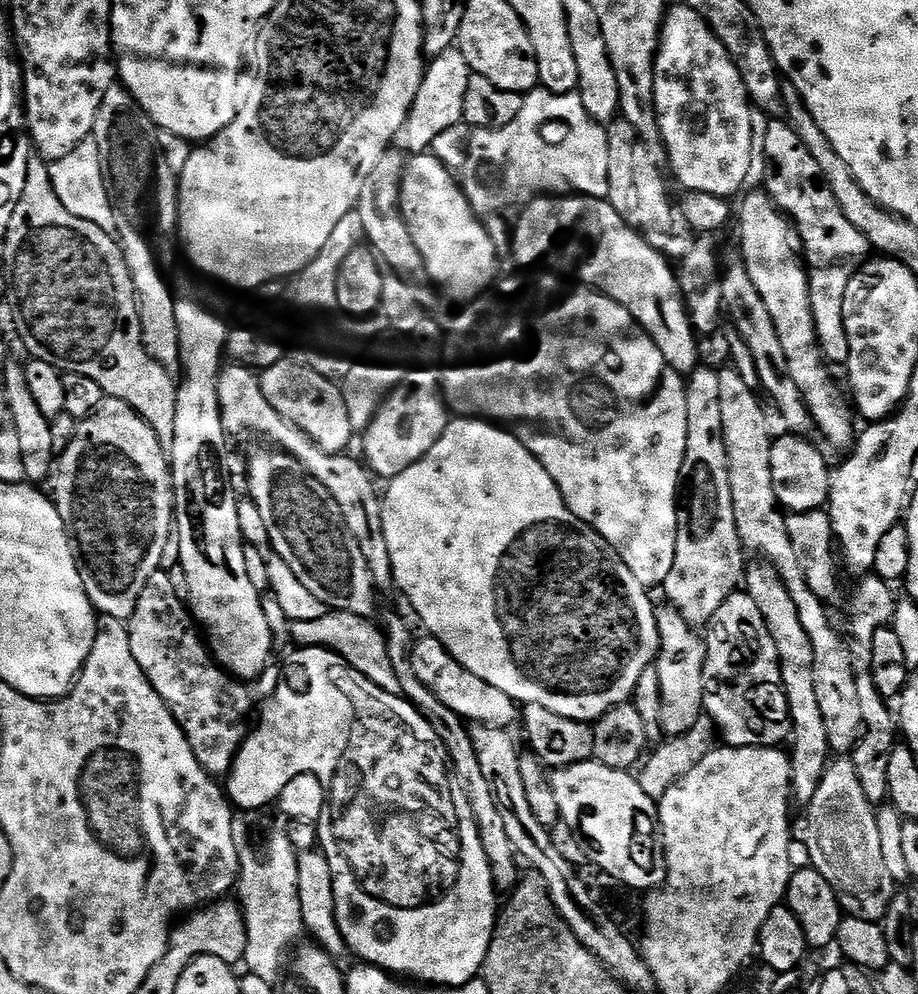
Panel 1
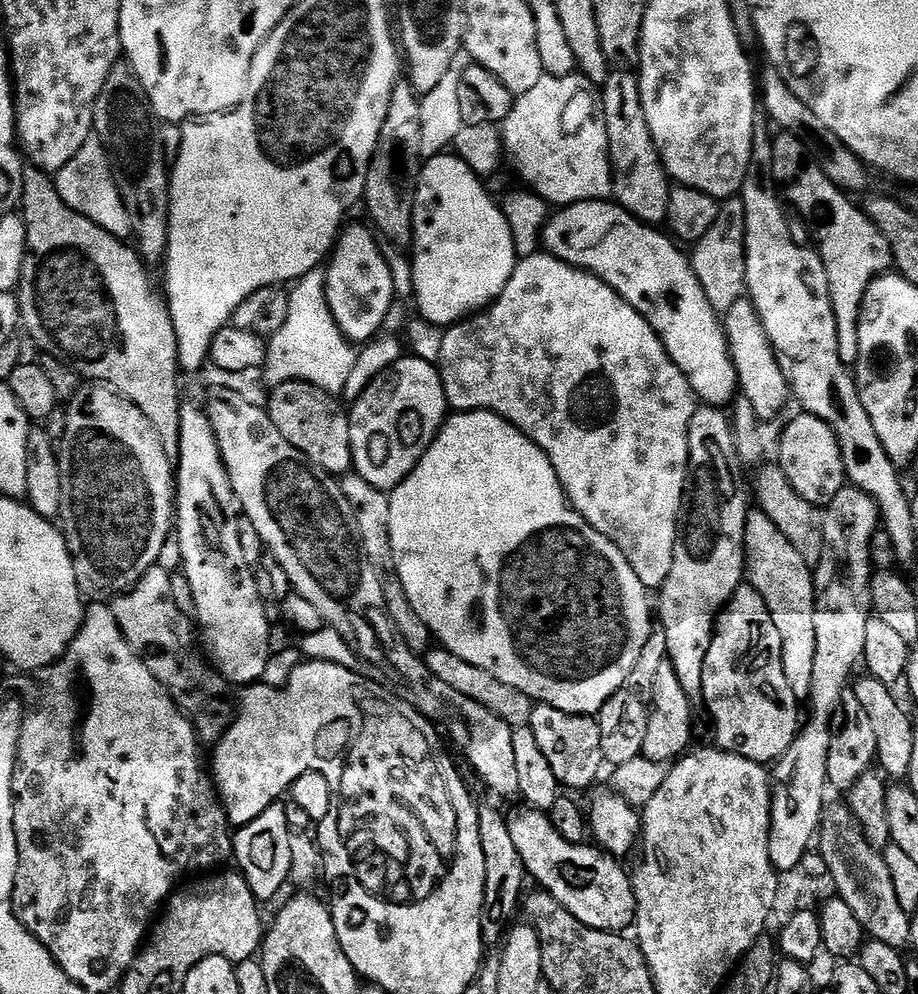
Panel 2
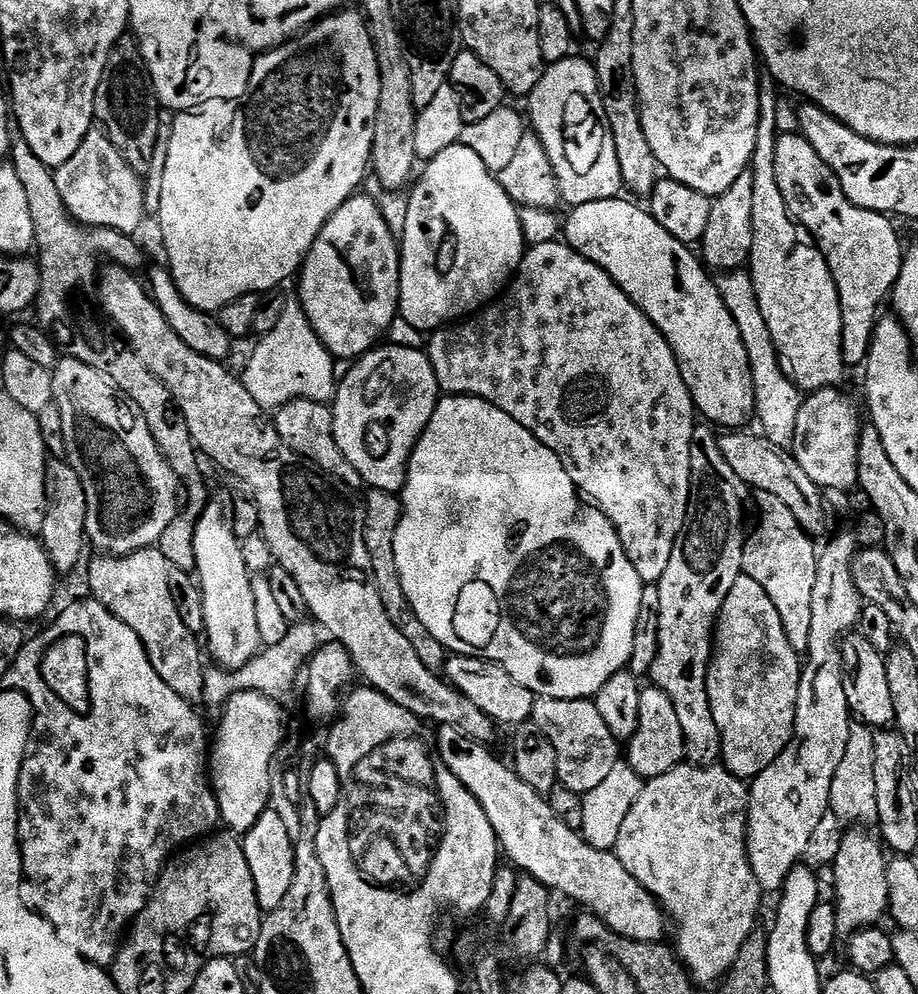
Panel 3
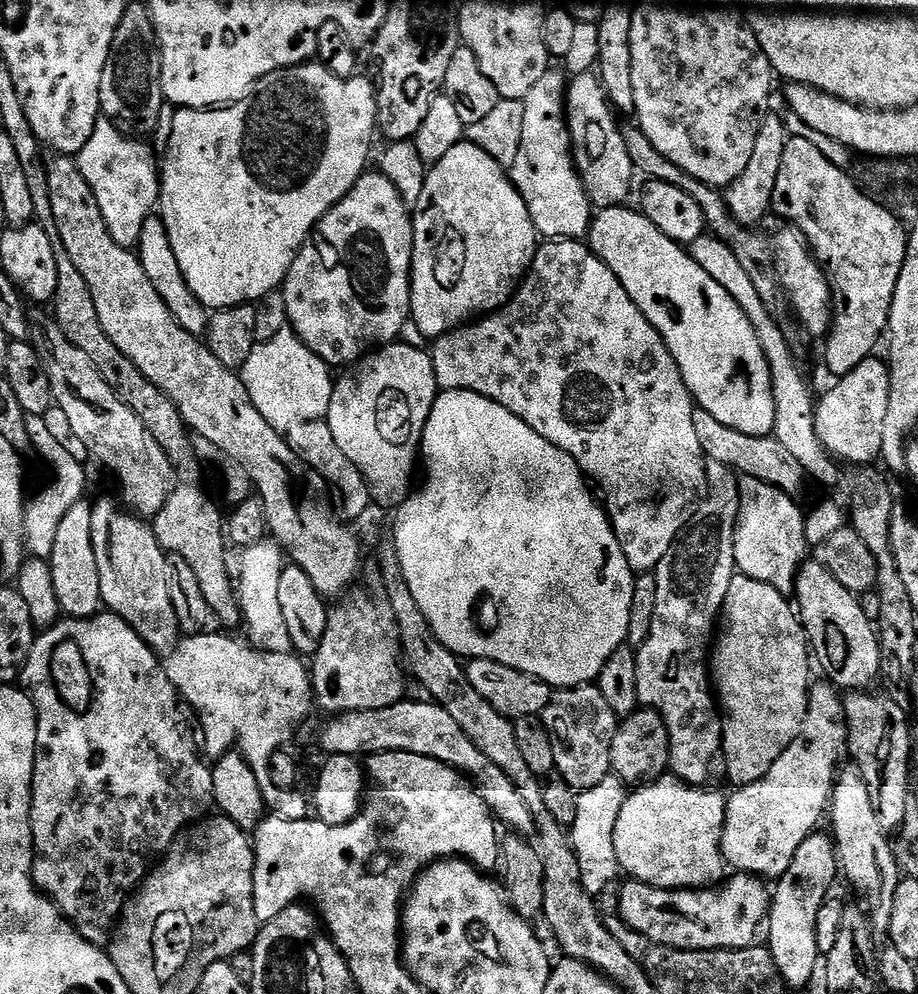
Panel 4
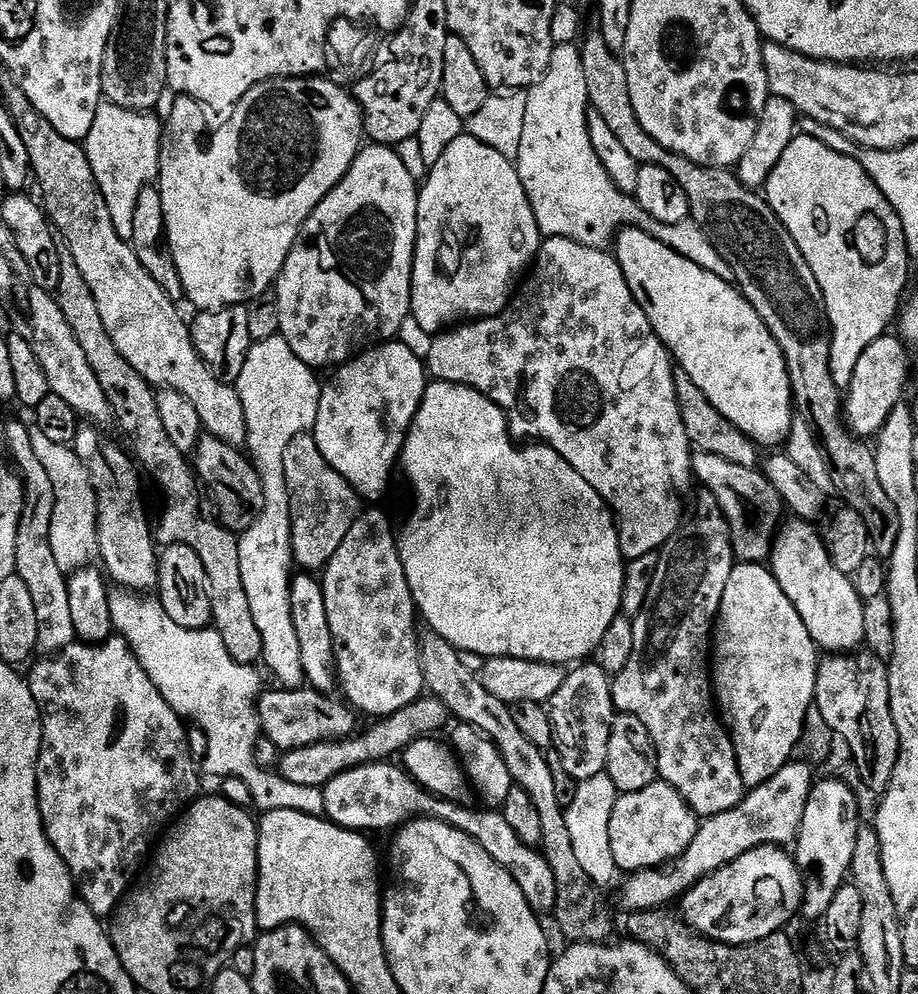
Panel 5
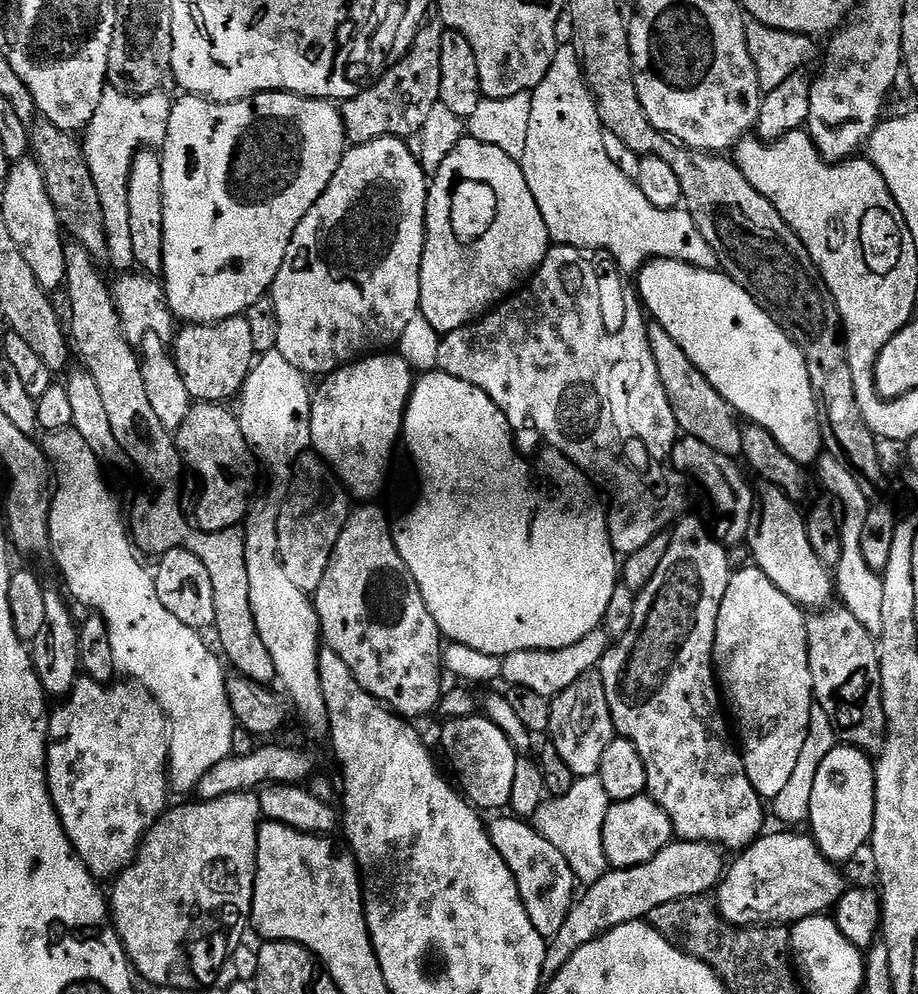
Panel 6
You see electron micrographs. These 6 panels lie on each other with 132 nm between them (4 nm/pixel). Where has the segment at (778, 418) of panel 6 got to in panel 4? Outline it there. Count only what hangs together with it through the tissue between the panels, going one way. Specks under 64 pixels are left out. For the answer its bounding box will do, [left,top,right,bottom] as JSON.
[586,206,774,436]

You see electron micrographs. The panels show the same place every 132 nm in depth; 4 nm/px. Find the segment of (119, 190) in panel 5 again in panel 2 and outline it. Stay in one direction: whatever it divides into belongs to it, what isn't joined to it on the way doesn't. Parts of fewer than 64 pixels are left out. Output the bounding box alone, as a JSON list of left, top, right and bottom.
[54,136,132,241]

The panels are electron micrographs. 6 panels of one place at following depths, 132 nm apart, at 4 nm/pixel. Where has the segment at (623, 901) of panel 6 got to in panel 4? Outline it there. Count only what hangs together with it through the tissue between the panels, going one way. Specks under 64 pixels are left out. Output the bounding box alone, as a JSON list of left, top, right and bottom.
[720,683,848,878]

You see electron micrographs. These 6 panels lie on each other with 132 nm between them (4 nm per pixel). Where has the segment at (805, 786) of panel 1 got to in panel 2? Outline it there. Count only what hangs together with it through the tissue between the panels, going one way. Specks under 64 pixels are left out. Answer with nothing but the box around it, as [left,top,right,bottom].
[744,510,816,702]

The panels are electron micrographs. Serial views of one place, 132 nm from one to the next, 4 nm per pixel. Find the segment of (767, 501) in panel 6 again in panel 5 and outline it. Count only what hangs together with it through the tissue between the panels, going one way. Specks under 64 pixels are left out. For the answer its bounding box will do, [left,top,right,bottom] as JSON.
[770,518,865,654]

